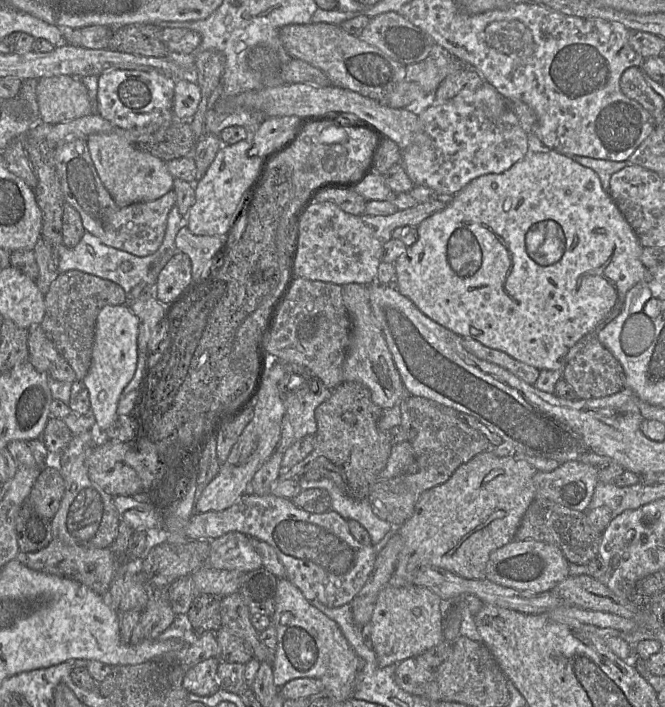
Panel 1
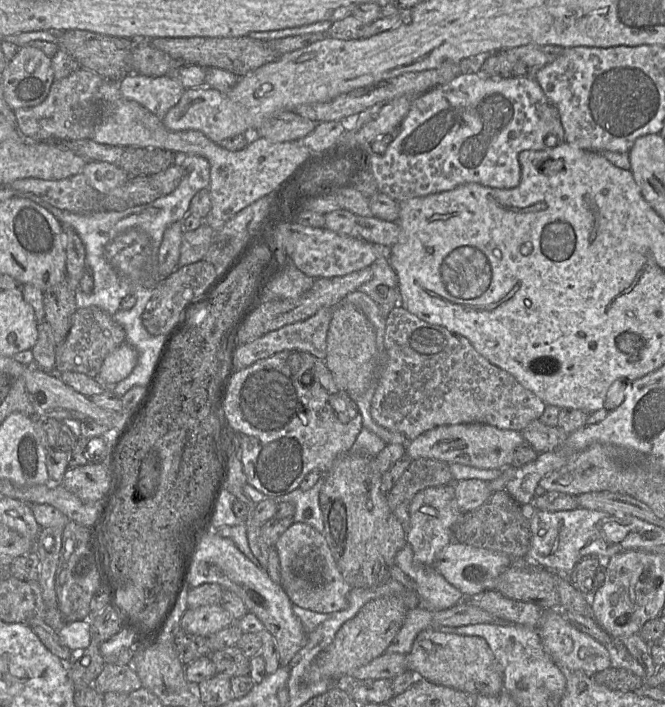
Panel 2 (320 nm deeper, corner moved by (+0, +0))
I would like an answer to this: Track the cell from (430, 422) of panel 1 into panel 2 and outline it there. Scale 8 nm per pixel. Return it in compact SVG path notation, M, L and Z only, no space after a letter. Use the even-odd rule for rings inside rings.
M428 458L410 461L408 468L388 494L389 508L406 533L409 531L409 508L413 497L426 488L447 485L453 480L448 463Z

